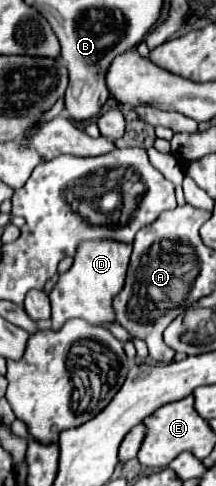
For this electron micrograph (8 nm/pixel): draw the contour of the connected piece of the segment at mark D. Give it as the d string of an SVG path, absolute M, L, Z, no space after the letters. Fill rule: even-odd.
M114 240L82 242L82 246L74 256L72 268L58 278L58 284L50 292L50 302L52 302L50 328L60 330L64 322L72 318L80 318L92 326L116 322L112 298L124 288L130 254L132 254L130 244L120 244Z

